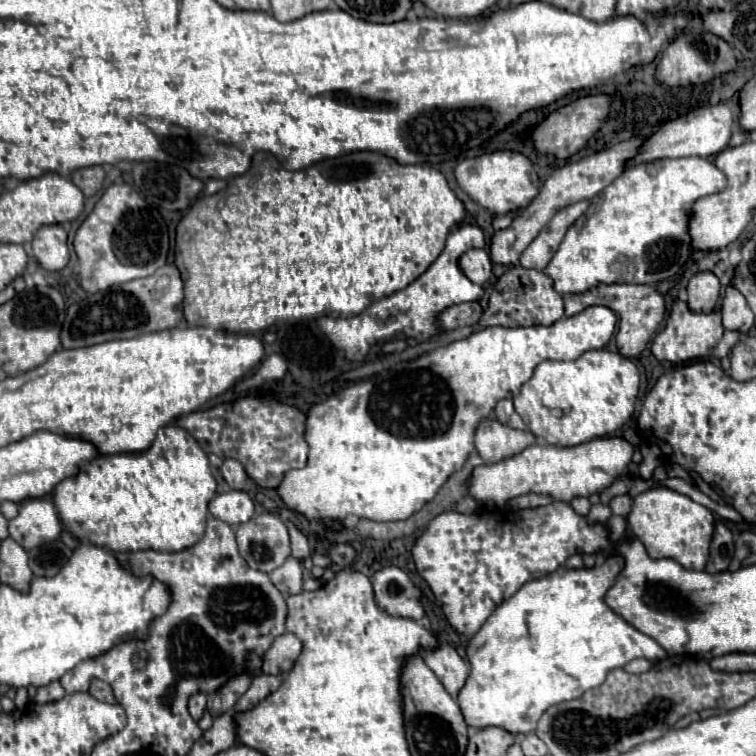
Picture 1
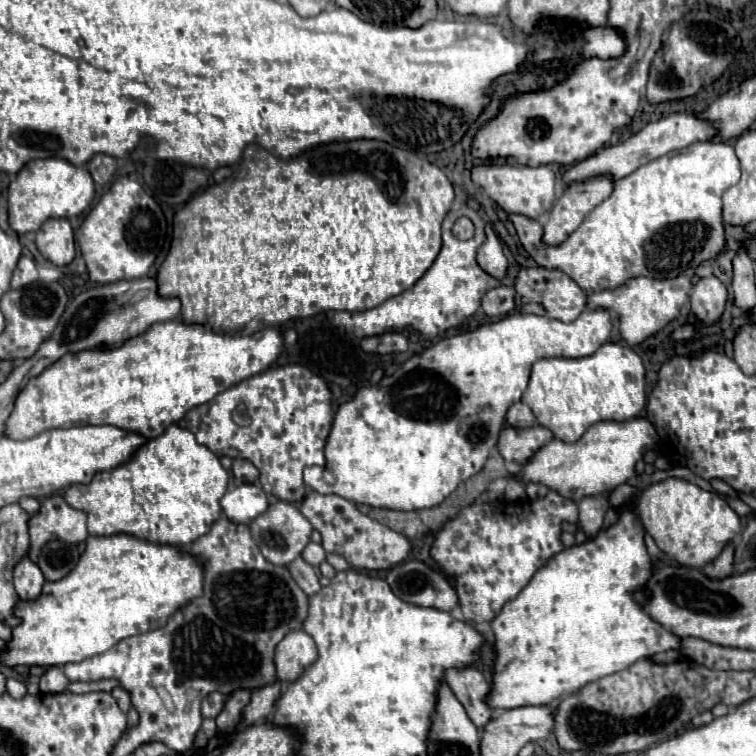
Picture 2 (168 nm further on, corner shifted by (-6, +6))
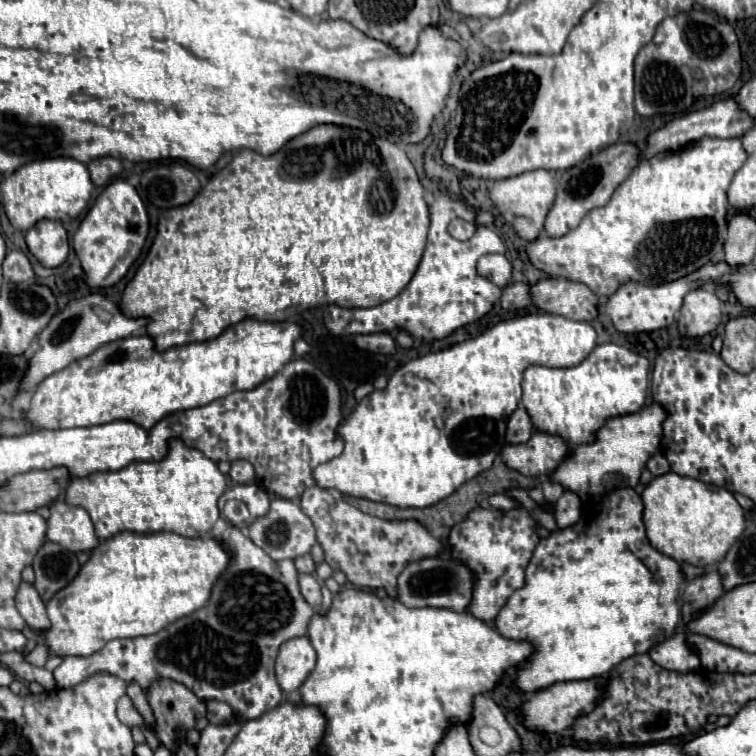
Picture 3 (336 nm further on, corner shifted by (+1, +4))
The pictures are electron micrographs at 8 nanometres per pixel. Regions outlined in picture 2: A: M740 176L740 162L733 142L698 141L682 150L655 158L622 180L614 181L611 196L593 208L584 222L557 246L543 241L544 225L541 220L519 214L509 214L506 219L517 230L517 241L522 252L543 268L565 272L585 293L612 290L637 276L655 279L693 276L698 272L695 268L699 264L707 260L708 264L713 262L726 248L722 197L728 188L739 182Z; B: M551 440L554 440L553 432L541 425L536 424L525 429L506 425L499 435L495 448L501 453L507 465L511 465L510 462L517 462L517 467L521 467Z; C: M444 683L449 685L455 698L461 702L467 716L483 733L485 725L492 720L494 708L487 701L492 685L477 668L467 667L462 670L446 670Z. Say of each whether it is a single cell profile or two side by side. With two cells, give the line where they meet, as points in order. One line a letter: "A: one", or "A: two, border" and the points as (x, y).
A: one
B: one
C: one

